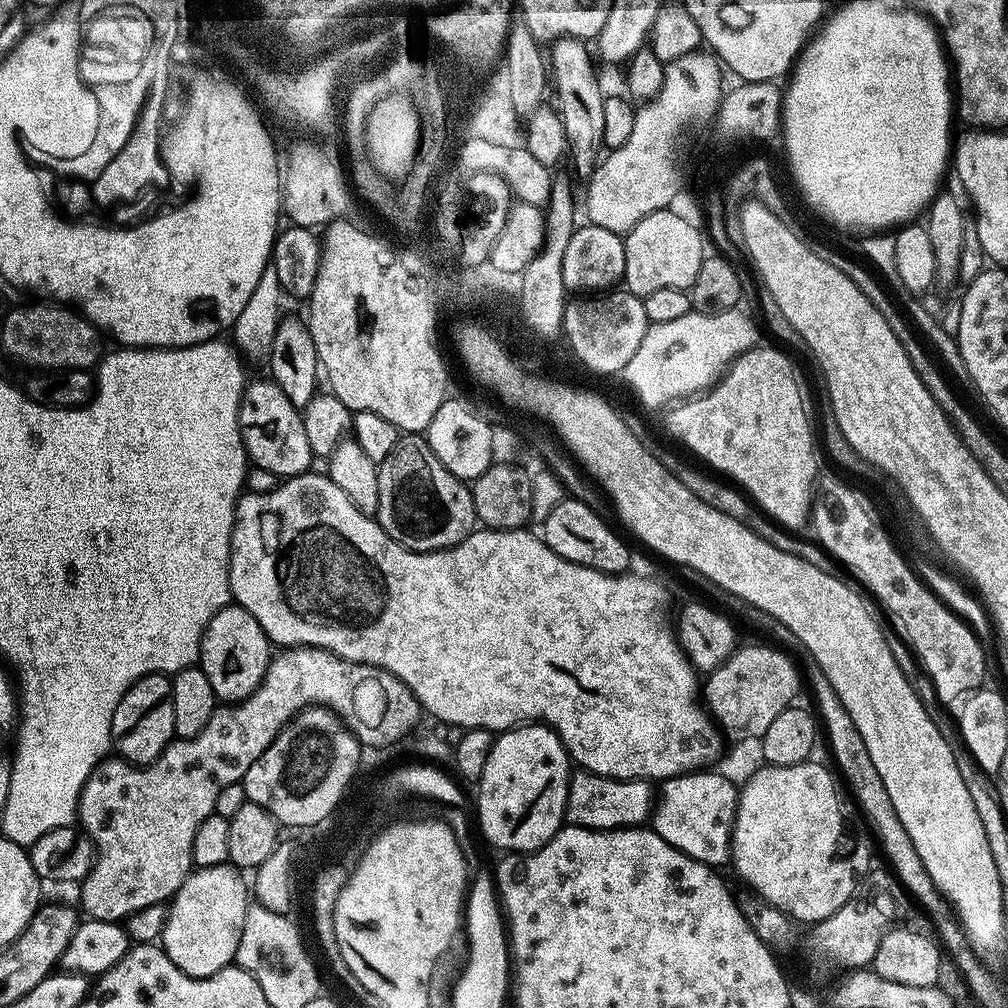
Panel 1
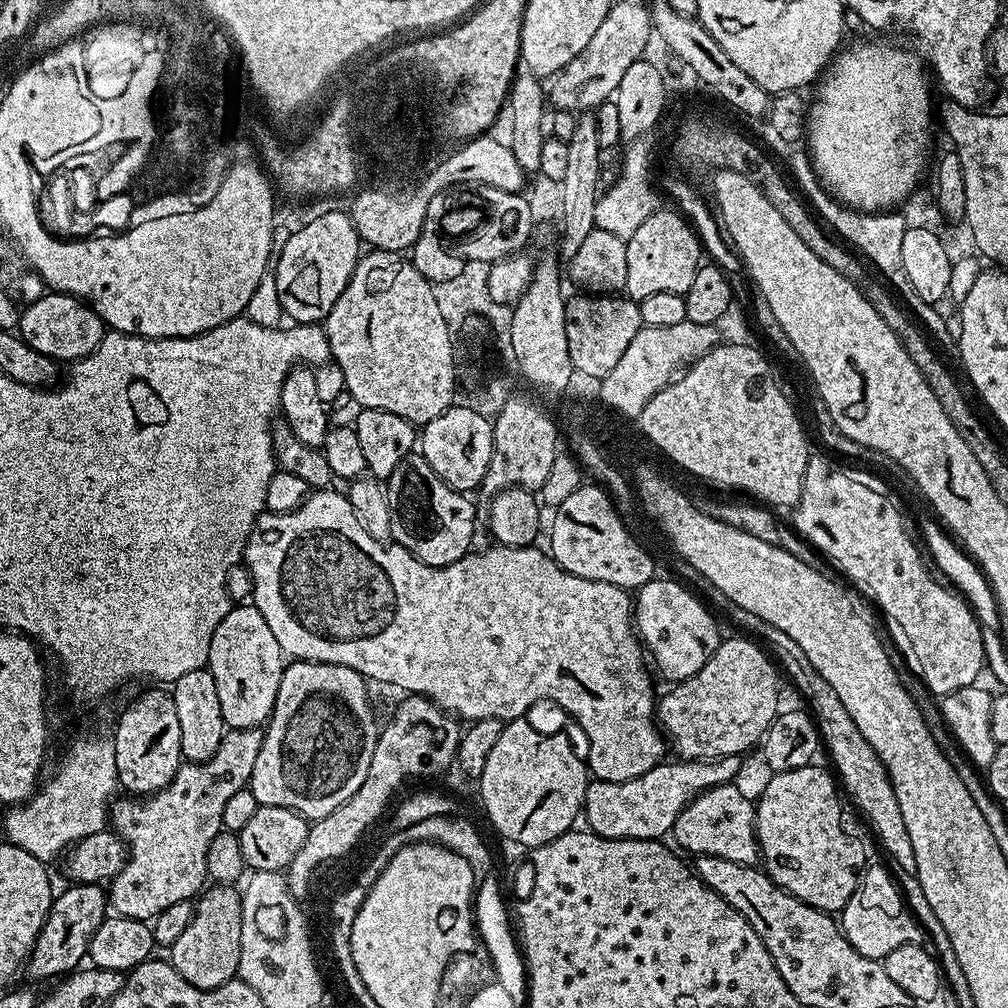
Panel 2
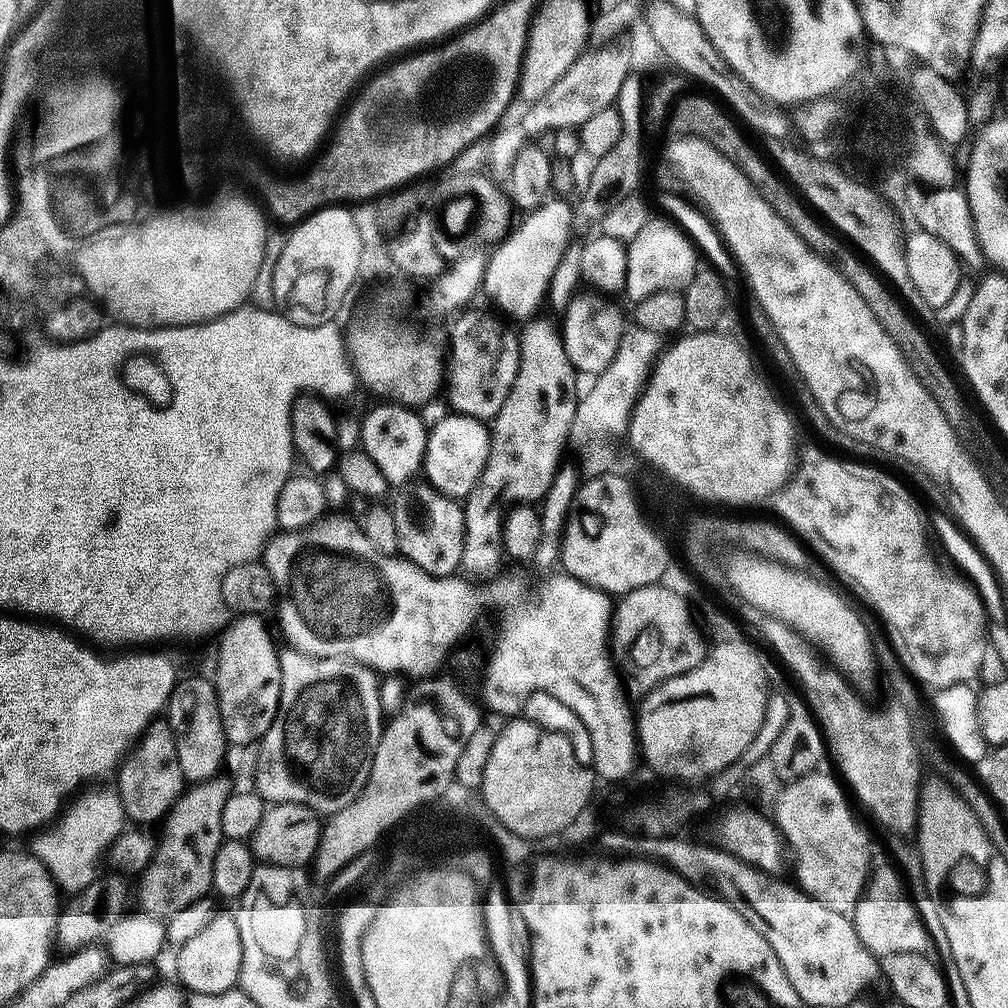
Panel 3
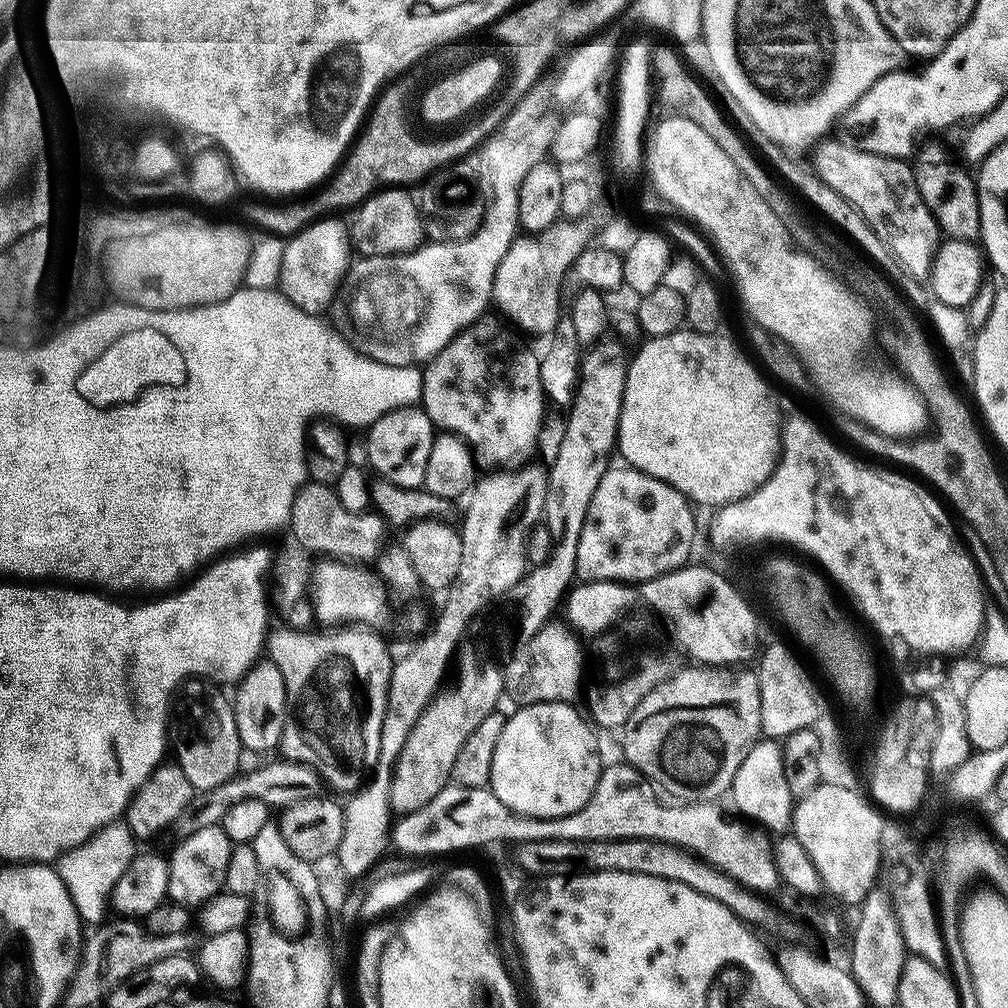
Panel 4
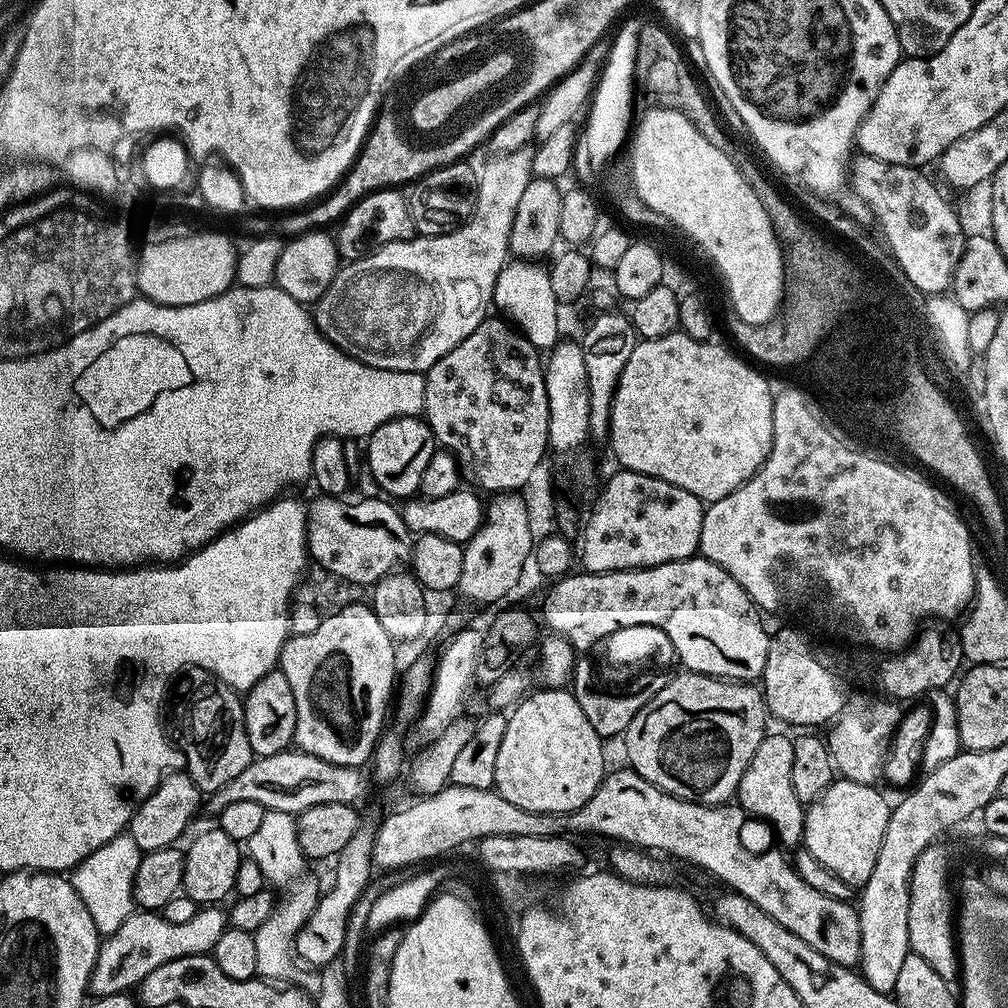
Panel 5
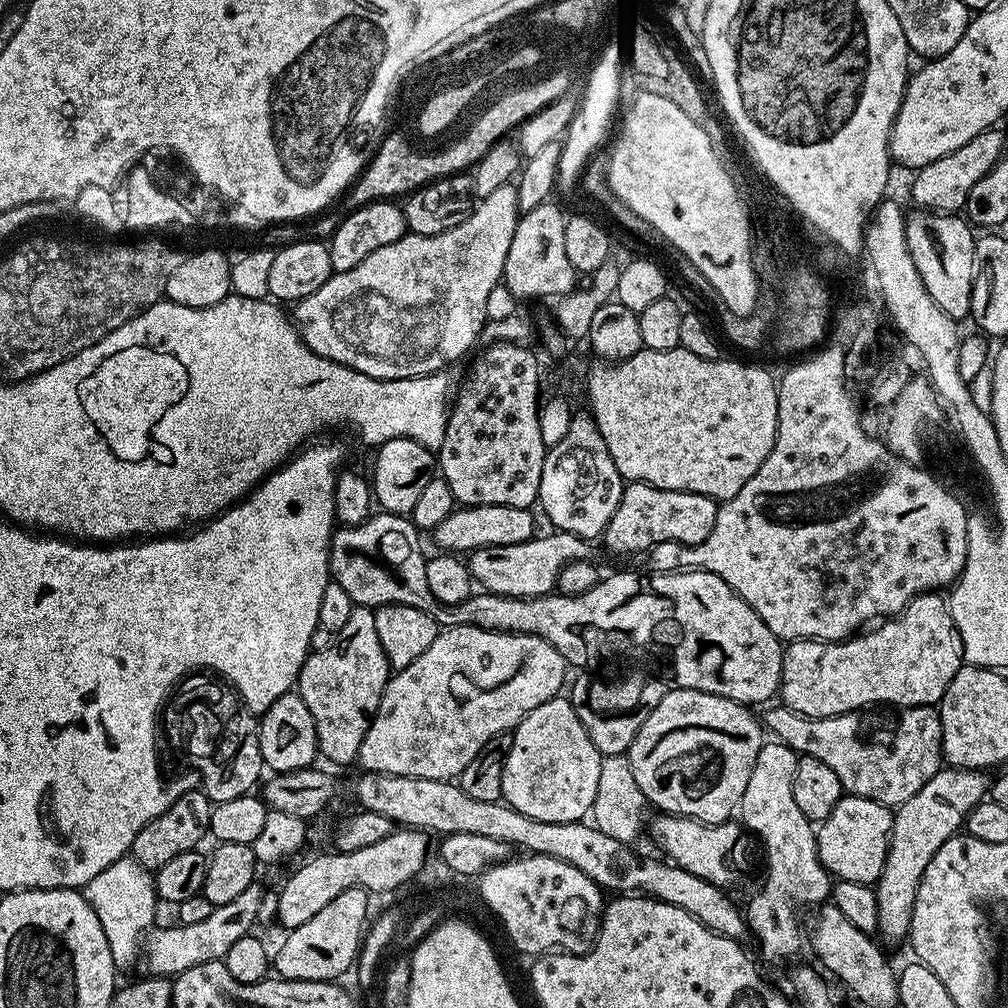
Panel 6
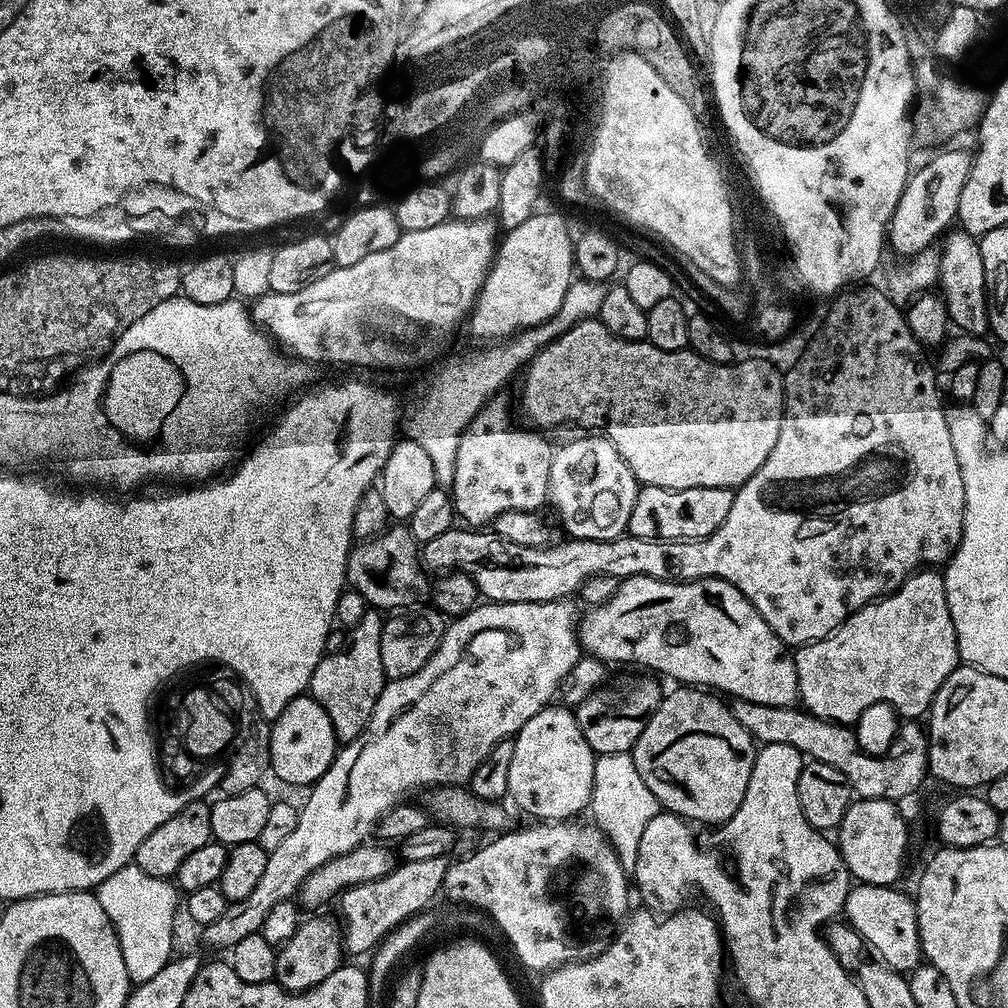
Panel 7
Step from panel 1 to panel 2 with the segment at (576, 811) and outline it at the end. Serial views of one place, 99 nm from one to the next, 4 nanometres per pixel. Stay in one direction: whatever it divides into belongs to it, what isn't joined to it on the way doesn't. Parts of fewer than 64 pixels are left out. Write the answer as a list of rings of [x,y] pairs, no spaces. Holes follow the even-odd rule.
[[[742,754],[724,755],[717,760],[673,760],[656,764],[638,778],[626,782],[589,781],[582,809],[587,827],[611,840],[655,840],[671,833],[678,814],[696,795],[731,783],[742,768]]]

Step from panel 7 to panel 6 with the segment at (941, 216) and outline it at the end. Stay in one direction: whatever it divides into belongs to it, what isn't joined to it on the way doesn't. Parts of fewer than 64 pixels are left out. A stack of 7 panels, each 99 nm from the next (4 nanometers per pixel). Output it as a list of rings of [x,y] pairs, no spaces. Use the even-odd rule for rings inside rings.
[[[991,128],[978,136],[961,149],[946,153],[934,167],[919,169],[915,173],[916,181],[912,184],[912,200],[917,209],[927,209],[932,213],[959,213],[965,207],[968,191],[974,182],[980,181],[1000,160],[1005,153],[1004,136],[1001,129]],[[936,172],[937,176],[936,176]],[[936,184],[940,188],[936,188]]]

